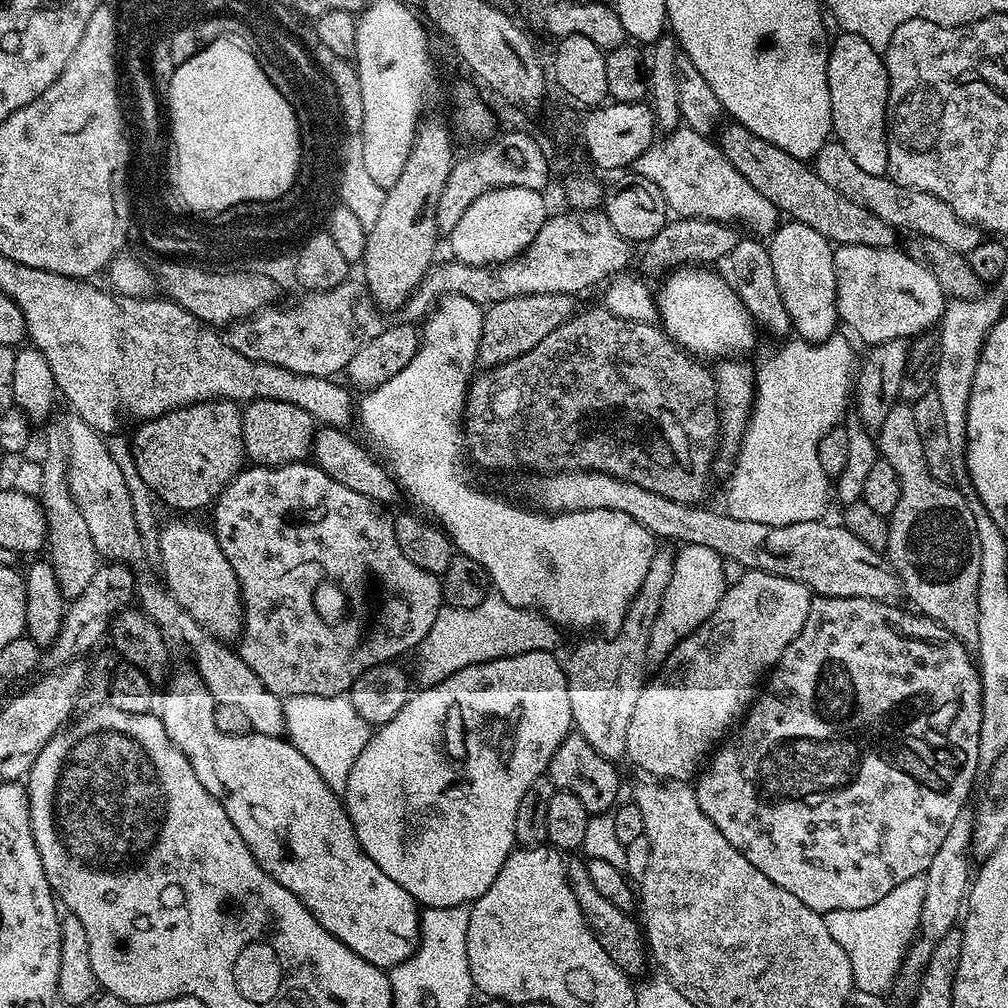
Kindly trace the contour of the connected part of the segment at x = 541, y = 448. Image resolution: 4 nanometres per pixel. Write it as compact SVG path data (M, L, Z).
M598 306L598 308L592 308L592 309L590 309L590 310L589 310L589 312L583 312L583 310L580 310L580 311L577 311L577 312L576 312L576 313L575 313L575 314L573 314L573 316L572 316L572 317L571 317L571 318L569 318L569 319L568 319L568 321L567 321L567 322L565 322L565 323L564 323L564 324L563 324L563 325L562 325L562 326L558 326L558 330L554 330L554 331L553 331L553 332L551 332L551 333L550 333L550 334L546 334L546 338L542 338L542 342L538 342L538 346L534 346L534 350L533 350L533 351L532 351L532 352L527 352L527 353L526 353L526 354L522 354L522 355L521 355L521 356L519 356L519 357L518 357L518 358L514 358L514 359L513 359L513 360L511 360L511 361L510 361L510 362L506 362L506 363L505 363L505 364L500 364L500 365L498 365L498 367L496 367L496 368L490 368L490 369L487 369L487 370L484 370L484 371L481 371L481 372L480 372L480 373L479 373L479 375L477 375L477 376L476 376L476 377L475 377L475 379L473 379L473 380L472 380L472 381L471 381L471 383L469 383L469 385L468 385L468 396L467 396L467 397L466 397L466 398L465 398L465 400L464 400L464 415L463 415L463 417L462 417L462 439L463 439L463 441L464 441L464 443L465 443L465 445L466 445L466 452L467 452L467 455L468 455L468 456L469 456L469 457L471 457L471 459L472 459L472 456L473 456L473 458L474 458L474 459L476 459L476 460L477 460L477 462L478 462L478 463L480 463L480 464L481 464L481 466L482 466L482 467L484 467L484 468L528 468L528 469L524 469L524 470L531 470L531 471L532 471L532 472L533 472L533 473L536 473L536 474L547 474L547 473L549 473L549 472L579 472L579 471L581 471L581 472L605 472L605 473L606 473L606 474L610 474L610 475L611 475L611 476L617 476L617 477L618 477L618 478L622 478L622 479L623 479L623 480L629 480L629 481L630 481L630 482L634 482L634 483L635 483L635 484L637 484L637 485L638 485L638 486L642 486L642 487L643 487L643 488L645 488L645 489L646 489L646 490L650 490L650 491L651 491L651 492L657 492L657 493L658 493L658 494L662 494L662 498L670 498L670 499L671 499L671 500L673 500L673 501L674 501L674 502L678 502L678 503L679 503L679 504L690 504L690 505L693 505L693 506L696 506L696 505L699 505L699 504L700 504L700 503L701 503L701 501L703 501L703 500L700 500L700 499L702 499L702 498L703 498L703 496L704 496L704 491L706 491L706 490L707 490L707 488L708 488L708 475L710 475L710 474L711 474L711 472L712 472L712 459L714 459L714 458L715 458L715 456L718 456L718 441L719 441L719 440L720 440L720 439L721 439L721 431L720 431L720 413L719 413L719 411L718 411L718 407L717 407L717 398L716 398L716 391L717 391L717 387L716 387L716 377L715 377L715 375L713 375L713 373L712 373L712 372L711 372L711 371L709 371L709 370L708 370L708 372L707 372L707 370L706 370L706 369L704 369L704 368L703 368L703 366L704 366L704 367L705 367L705 365L704 365L704 364L703 364L703 363L700 363L700 362L697 362L697 361L696 361L696 360L695 360L695 359L693 359L693 357L691 357L691 356L689 356L689 355L688 355L688 353L687 353L687 352L685 352L685 351L684 351L684 349L683 349L683 348L681 348L681 347L680 347L680 345L678 345L678 344L676 344L676 343L674 343L674 341L673 341L673 340L671 340L671 339L670 339L670 338L669 338L669 337L668 337L668 336L666 336L666 335L664 335L664 333L663 333L663 331L661 331L661 329L660 329L660 328L659 328L659 327L657 327L657 325L656 325L656 324L655 324L655 323L645 323L645 322L644 322L644 321L643 321L643 320L623 320L623 319L622 319L622 318L620 318L620 317L616 317L616 316L615 316L615 315L614 315L614 314L612 314L612 313L610 313L610 312L608 312L608 311L607 311L607 309L606 309L606 308L605 308L605 307L604 307L604 306Z

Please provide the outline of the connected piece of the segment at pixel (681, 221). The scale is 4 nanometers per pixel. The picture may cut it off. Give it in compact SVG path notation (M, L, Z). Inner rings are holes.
M681 216L679 218L669 219L662 230L658 230L656 241L647 245L648 253L644 256L640 268L648 276L663 277L669 270L675 270L681 266L712 266L723 261L726 254L730 254L730 250L734 250L734 246L738 246L738 242L742 238L742 232L739 227L731 224L720 224L716 220L703 220L701 216Z

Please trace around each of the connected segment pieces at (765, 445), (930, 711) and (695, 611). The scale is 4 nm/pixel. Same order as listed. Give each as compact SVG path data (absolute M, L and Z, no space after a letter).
M833 333L828 336L822 343L812 344L806 340L792 338L786 343L776 355L770 357L761 368L755 373L755 395L752 411L750 413L750 421L748 427L742 437L734 463L736 468L734 476L728 486L726 494L726 505L724 510L728 515L739 518L746 522L762 522L763 525L793 525L794 522L816 521L821 519L826 513L826 504L828 502L828 494L830 498L830 477L825 474L822 465L818 459L818 442L822 440L823 435L828 434L829 430L837 427L845 410L846 404L850 402L850 393L856 370L856 357L851 344L842 336L841 333Z
M816 596L802 630L792 639L790 646L786 646L780 661L767 673L746 715L735 731L711 753L708 769L706 764L694 784L702 814L714 822L716 829L744 855L746 862L762 870L762 874L766 874L770 882L782 886L782 890L790 890L798 902L821 914L874 906L874 902L884 898L890 890L894 890L894 886L906 882L906 878L924 876L934 854L938 854L950 824L965 811L964 803L978 776L982 702L980 674L973 657L968 657L969 649L953 636L924 636L919 628L922 623L919 615L891 612L888 607L885 601L870 598Z
M687 544L677 551L674 572L651 627L647 644L649 663L663 663L678 641L700 628L712 616L727 591L728 577L724 567L726 564L723 557L708 546Z

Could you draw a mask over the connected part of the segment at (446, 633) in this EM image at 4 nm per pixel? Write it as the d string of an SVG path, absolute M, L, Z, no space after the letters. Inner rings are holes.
M490 594L473 608L441 607L434 626L420 644L420 684L442 682L466 666L516 656L520 652L552 652L556 644L557 625L536 610L507 604L499 594Z

